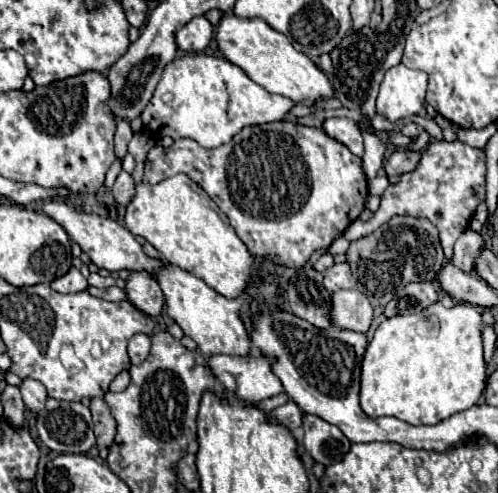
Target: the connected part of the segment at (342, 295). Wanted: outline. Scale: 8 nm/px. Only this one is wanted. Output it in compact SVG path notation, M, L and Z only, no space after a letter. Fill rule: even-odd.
M338 291L332 295L332 325L366 333L372 323L372 305L360 291Z

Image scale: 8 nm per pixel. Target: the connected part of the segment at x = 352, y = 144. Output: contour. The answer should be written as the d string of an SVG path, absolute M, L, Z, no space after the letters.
M334 117L334 119L326 119L322 129L328 137L346 145L354 155L358 155L358 157L364 155L364 141L362 141L362 133L360 133L356 121L346 119L346 117Z

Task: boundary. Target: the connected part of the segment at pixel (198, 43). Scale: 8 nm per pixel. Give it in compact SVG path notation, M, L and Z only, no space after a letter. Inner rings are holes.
M204 15L194 17L188 25L184 25L178 31L176 45L178 45L178 49L188 51L188 53L200 53L210 43L212 31L214 31L214 27L210 25L210 21Z

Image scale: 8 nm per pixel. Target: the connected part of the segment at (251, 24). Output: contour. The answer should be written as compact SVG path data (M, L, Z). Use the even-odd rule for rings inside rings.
M226 15L220 19L220 25L216 29L216 41L230 63L238 65L252 81L256 81L270 93L280 93L296 105L306 107L314 107L318 99L334 97L334 89L326 73L318 69L308 55L296 51L288 37L274 31L262 19L242 19L236 15Z

